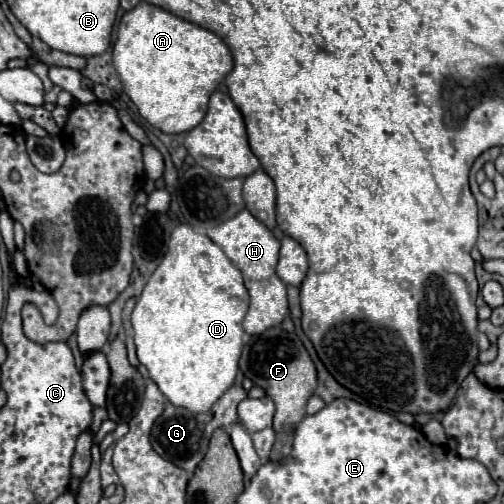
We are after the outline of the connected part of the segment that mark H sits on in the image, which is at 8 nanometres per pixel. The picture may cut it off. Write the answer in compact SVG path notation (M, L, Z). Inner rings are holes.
M243 209L239 215L211 229L207 237L219 245L231 263L235 263L235 267L239 267L243 273L243 281L249 291L249 309L243 319L243 331L249 335L260 335L267 327L279 325L287 315L287 293L285 283L275 273L279 261L279 241L273 237L273 233L247 209Z

